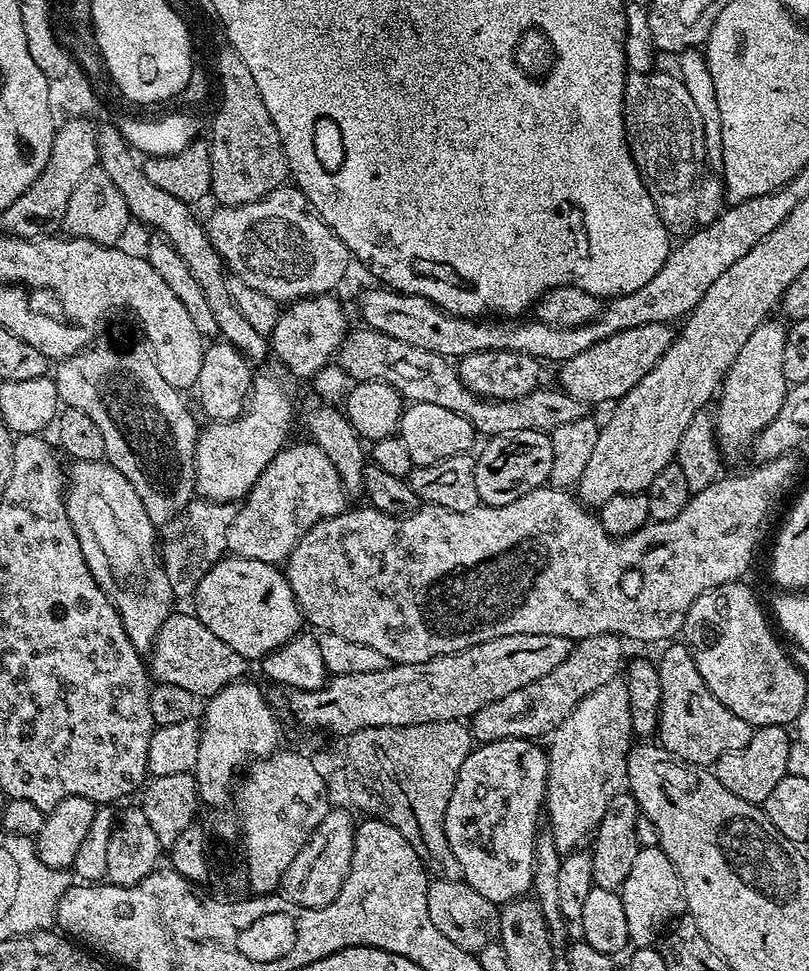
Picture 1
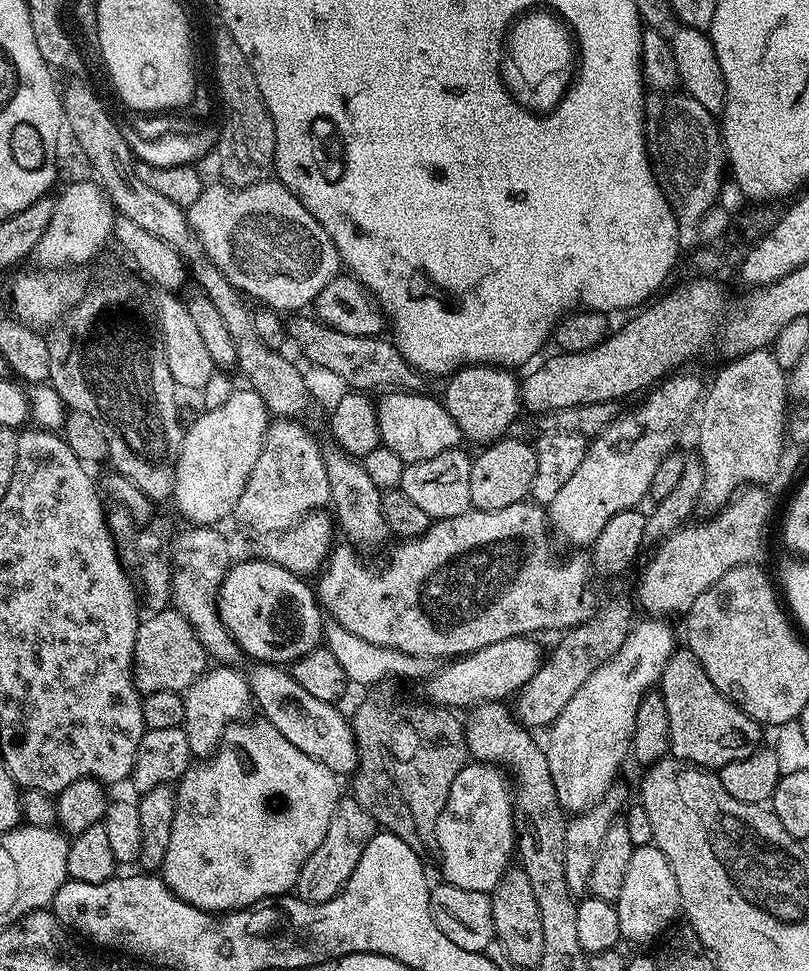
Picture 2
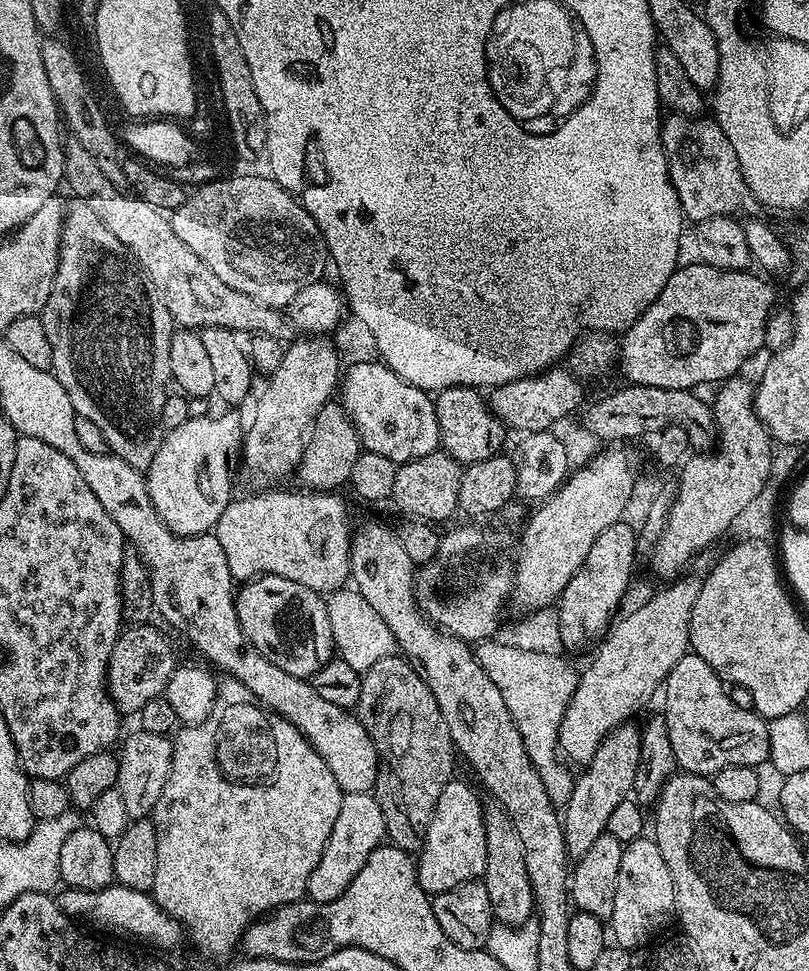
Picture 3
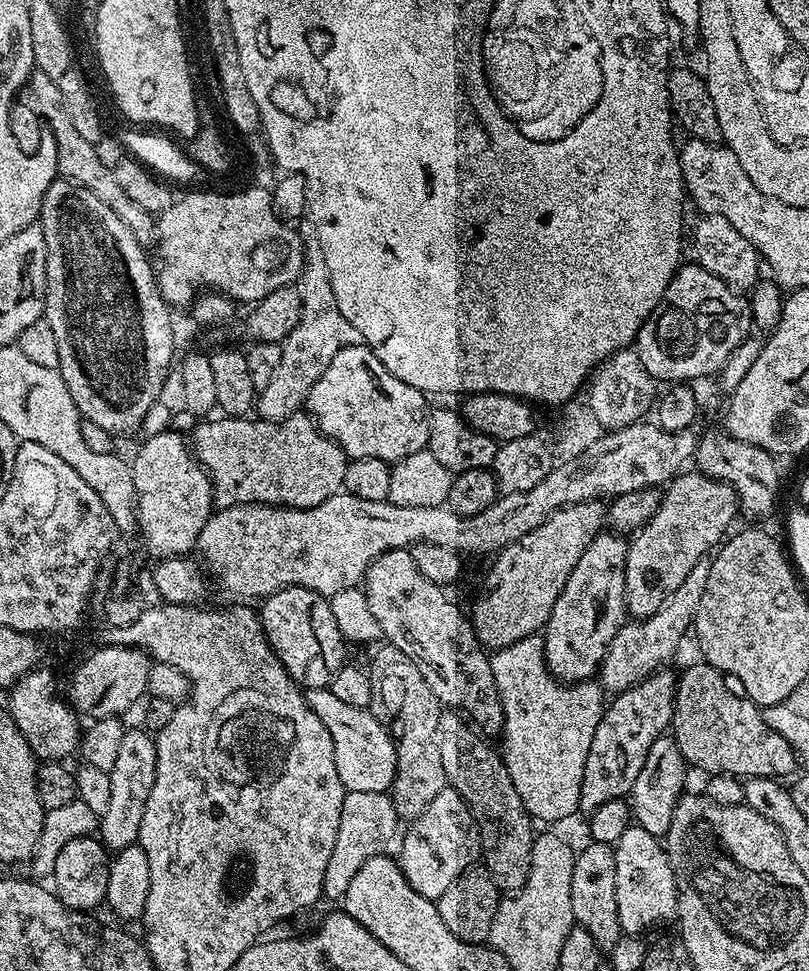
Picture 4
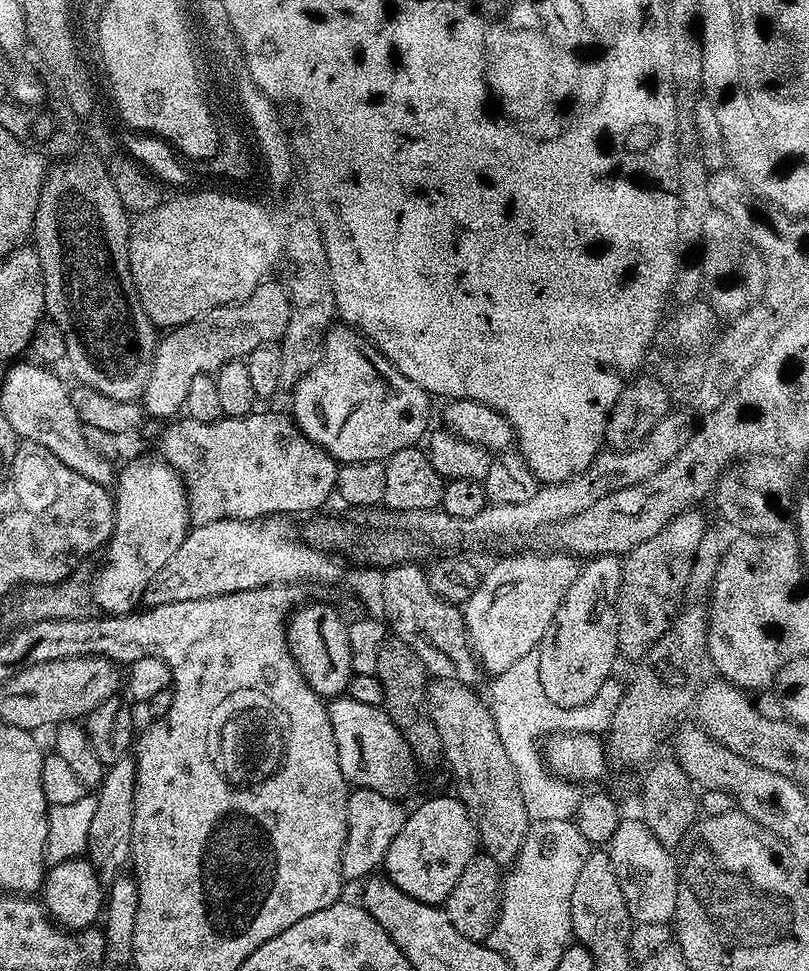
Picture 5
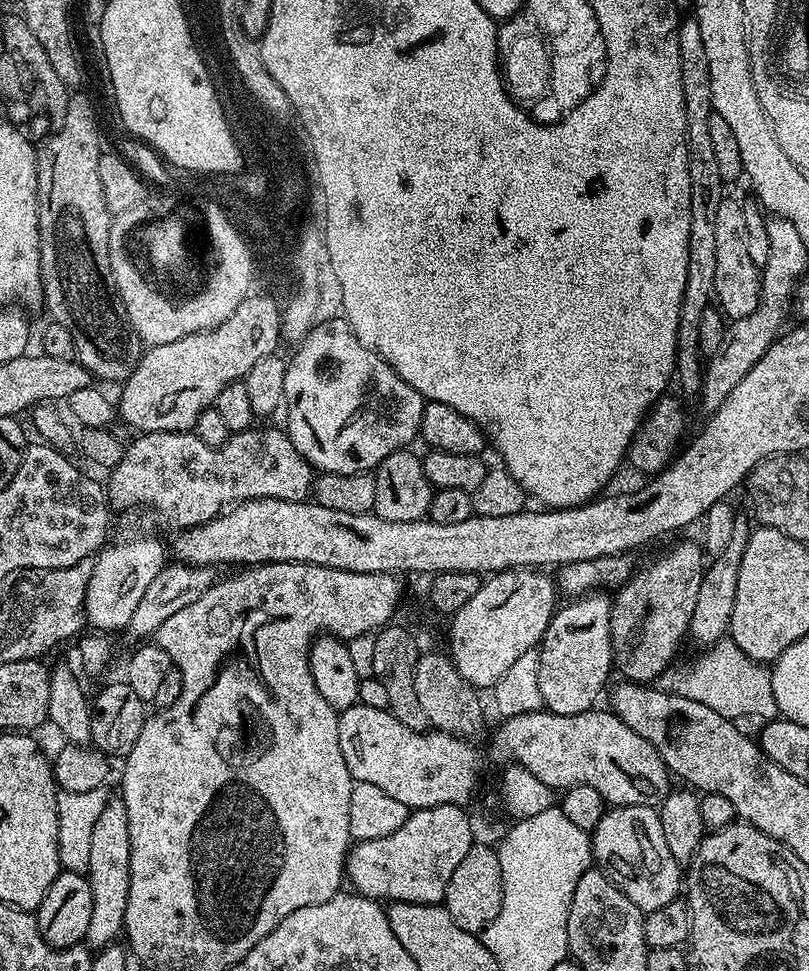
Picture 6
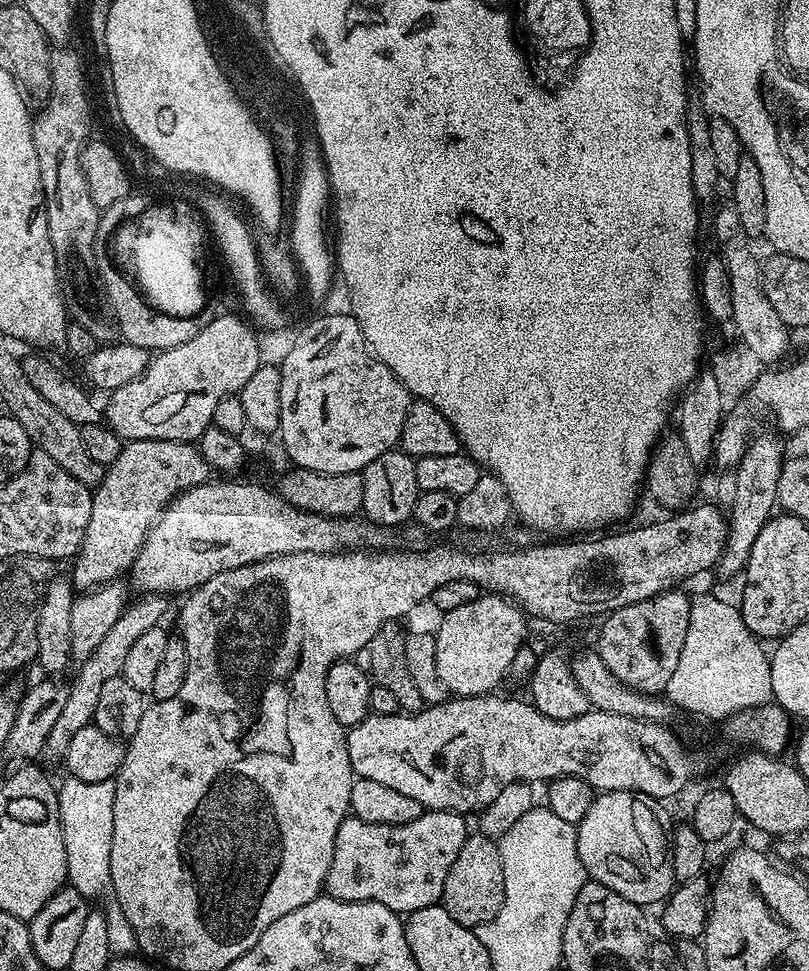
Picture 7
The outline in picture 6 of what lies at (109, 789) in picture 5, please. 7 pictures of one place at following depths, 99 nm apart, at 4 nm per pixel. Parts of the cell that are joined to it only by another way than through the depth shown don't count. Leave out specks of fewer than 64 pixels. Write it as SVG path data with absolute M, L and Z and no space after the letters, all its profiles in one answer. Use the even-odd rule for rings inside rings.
M118 798L108 799L106 806L102 806L102 814L98 814L98 822L94 822L86 875L94 904L90 906L90 926L86 929L83 943L89 949L99 950L121 939L130 888L130 828L126 826L126 806Z

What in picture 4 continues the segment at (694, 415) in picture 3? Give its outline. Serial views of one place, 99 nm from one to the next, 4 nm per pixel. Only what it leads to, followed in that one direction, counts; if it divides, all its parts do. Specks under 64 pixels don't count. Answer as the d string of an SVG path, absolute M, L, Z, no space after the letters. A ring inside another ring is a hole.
M717 426L699 433L699 444L693 459L697 471L704 476L731 484L742 516L752 518L754 520L751 521L754 522L762 522L760 520L773 512L780 490L780 472L776 466L777 459L772 453L736 439L725 429Z

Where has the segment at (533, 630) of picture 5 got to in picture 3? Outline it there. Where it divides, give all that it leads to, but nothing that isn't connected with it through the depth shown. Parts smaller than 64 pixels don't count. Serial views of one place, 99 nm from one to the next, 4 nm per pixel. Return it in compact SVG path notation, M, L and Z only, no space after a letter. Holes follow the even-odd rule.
M608 446L605 448L608 449L606 449L605 452L598 453L597 456L585 466L585 468L580 468L577 470L577 472L575 469L575 471L569 475L568 479L565 480L564 483L561 484L560 487L557 488L547 500L543 501L543 503L537 507L540 509L538 509L537 512L529 518L528 525L526 525L524 528L524 537L522 537L520 540L520 556L518 552L518 555L514 560L512 596L514 599L514 604L516 600L517 606L524 608L523 610L546 608L555 605L557 601L559 601L562 593L564 593L564 588L570 582L570 578L574 578L574 574L580 569L582 562L586 562L586 554L590 554L590 546L594 546L594 538L598 538L598 534L602 534L602 530L606 530L606 526L614 526L614 522L625 519L626 514L624 514L624 511L627 510L628 503L630 503L632 500L632 491L634 491L636 488L636 471L638 471L640 468L640 462L635 450L632 449L632 446Z

